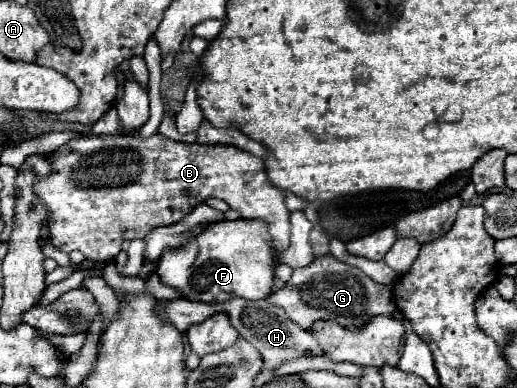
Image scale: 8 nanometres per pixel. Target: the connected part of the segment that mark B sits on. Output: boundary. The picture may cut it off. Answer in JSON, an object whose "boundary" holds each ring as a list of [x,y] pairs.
{"boundary":[[[79,134],[55,152],[49,152],[49,158],[53,158],[53,174],[37,178],[37,182],[33,184],[33,192],[49,210],[51,244],[61,252],[69,254],[73,250],[79,250],[81,254],[85,254],[85,258],[111,260],[121,252],[123,240],[143,238],[155,226],[179,222],[187,212],[191,212],[193,206],[201,204],[209,196],[225,200],[247,220],[263,220],[269,226],[271,246],[277,252],[285,252],[289,248],[289,210],[285,204],[285,192],[275,188],[267,180],[261,158],[231,144],[185,144],[161,134],[155,134],[151,138]]]}

